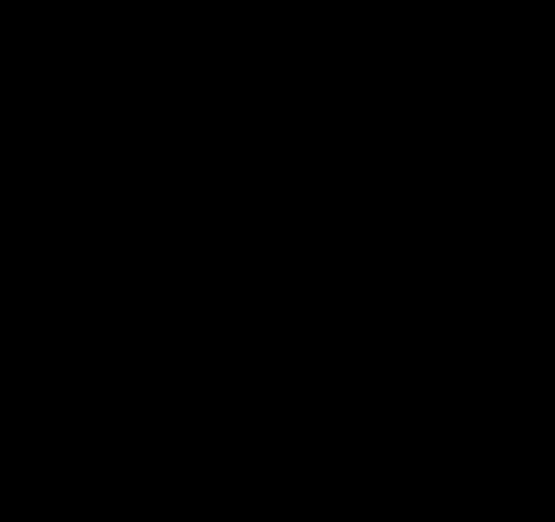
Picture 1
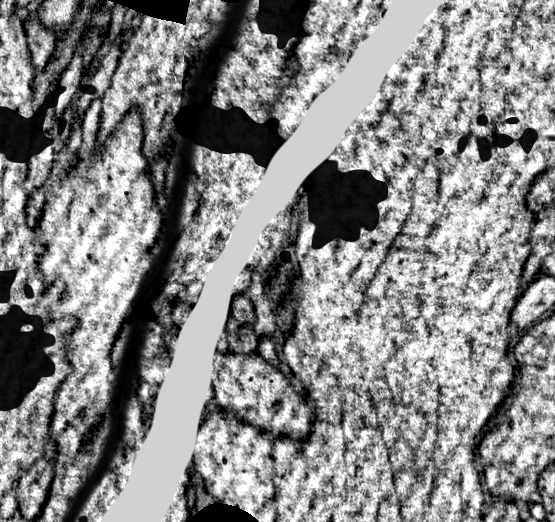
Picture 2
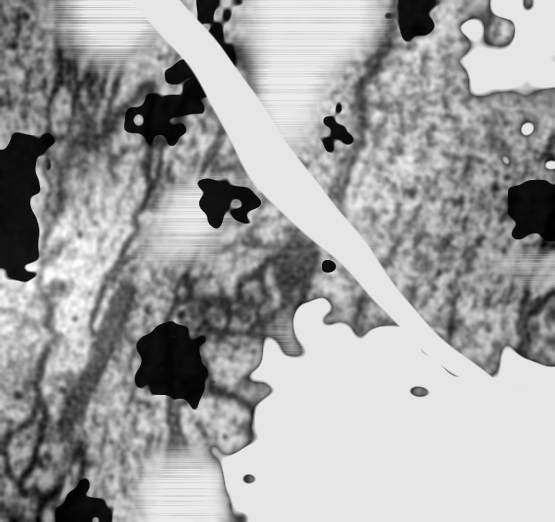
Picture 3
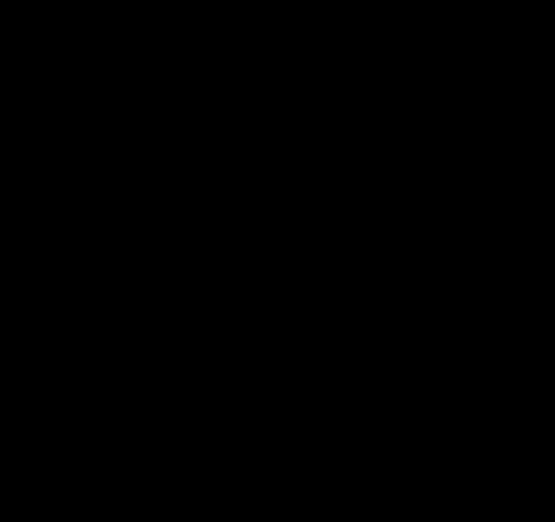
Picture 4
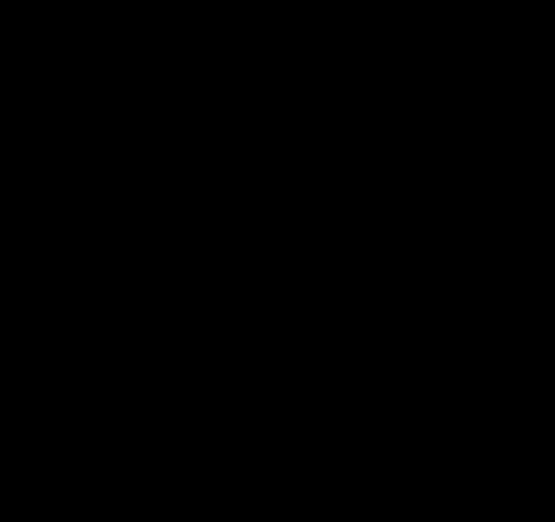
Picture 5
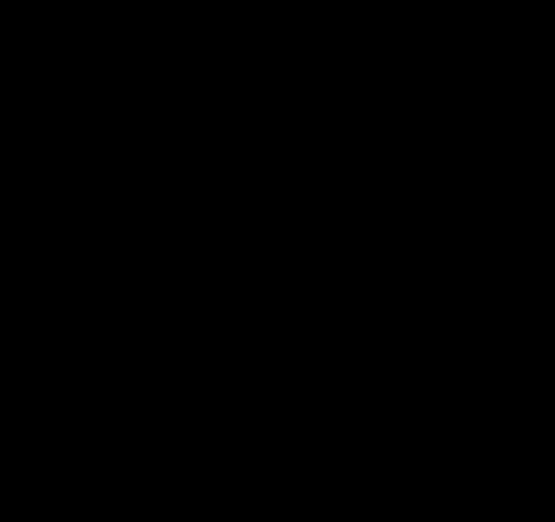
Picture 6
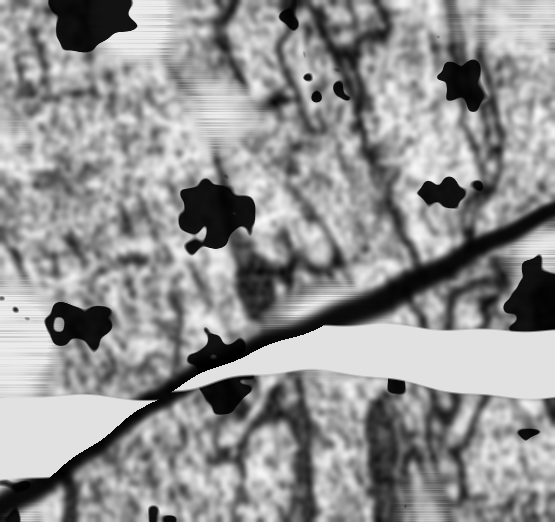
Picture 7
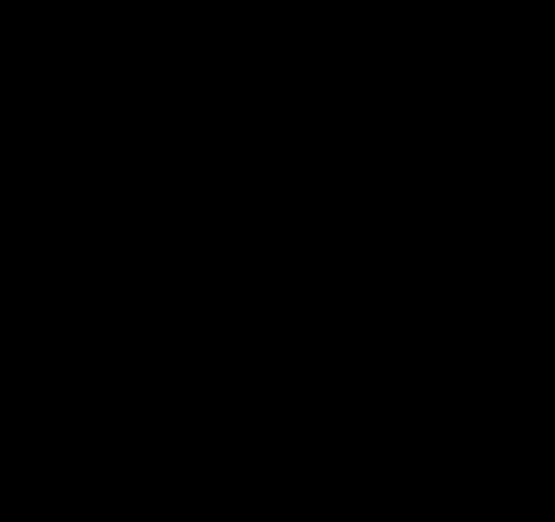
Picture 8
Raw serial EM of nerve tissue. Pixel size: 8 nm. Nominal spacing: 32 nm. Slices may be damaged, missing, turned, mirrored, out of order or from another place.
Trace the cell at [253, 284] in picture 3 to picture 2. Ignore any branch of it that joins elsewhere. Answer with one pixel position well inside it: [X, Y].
[243, 311]

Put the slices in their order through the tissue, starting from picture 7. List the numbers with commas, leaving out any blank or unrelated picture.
7, 2, 3

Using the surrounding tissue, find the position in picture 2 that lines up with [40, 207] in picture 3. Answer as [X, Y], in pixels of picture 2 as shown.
[29, 252]

